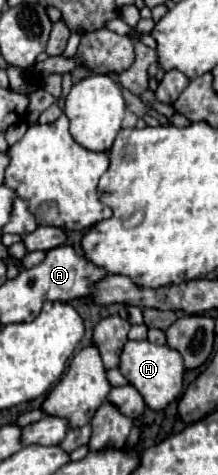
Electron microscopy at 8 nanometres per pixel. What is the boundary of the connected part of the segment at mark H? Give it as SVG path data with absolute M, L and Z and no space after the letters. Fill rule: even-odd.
M128 341L120 355L118 369L128 379L128 383L138 389L146 407L154 411L164 409L170 401L174 401L182 393L182 381L186 369L180 353L166 345L154 345L150 341Z

